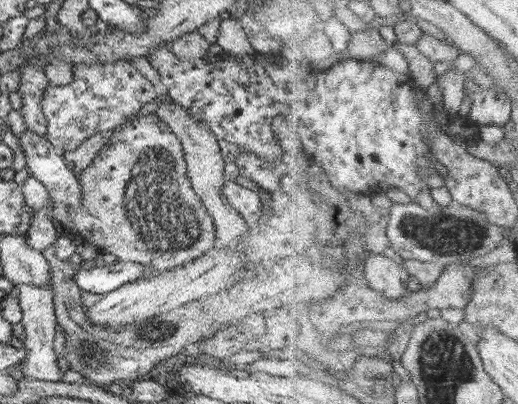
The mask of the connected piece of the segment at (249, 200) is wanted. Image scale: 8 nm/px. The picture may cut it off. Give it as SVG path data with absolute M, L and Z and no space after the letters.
M225 180L221 194L226 201L244 218L246 222L255 222L261 216L262 195L237 185L235 181Z

